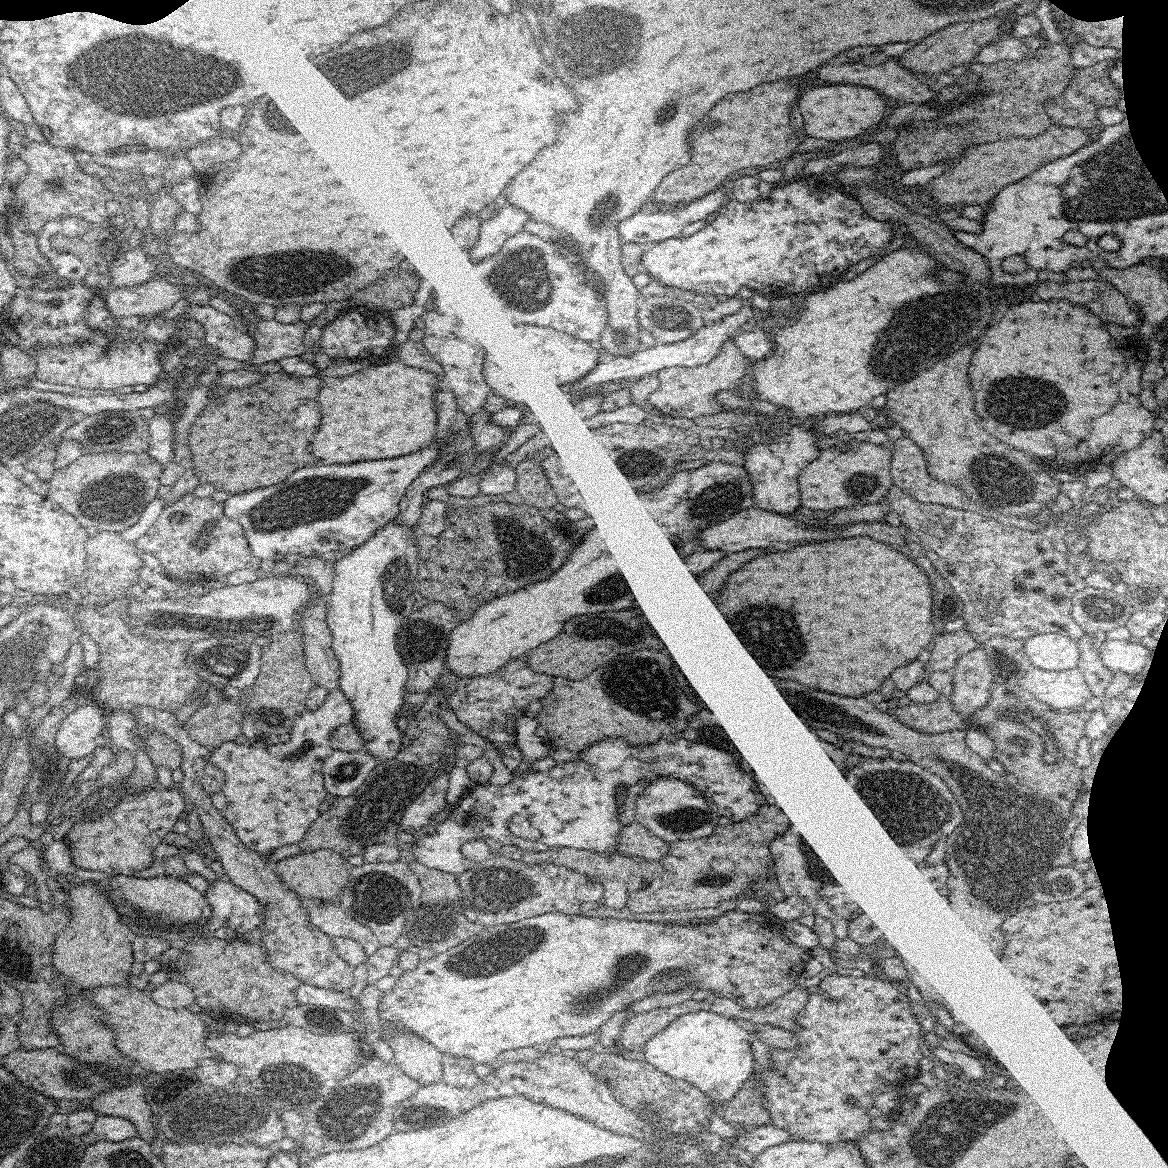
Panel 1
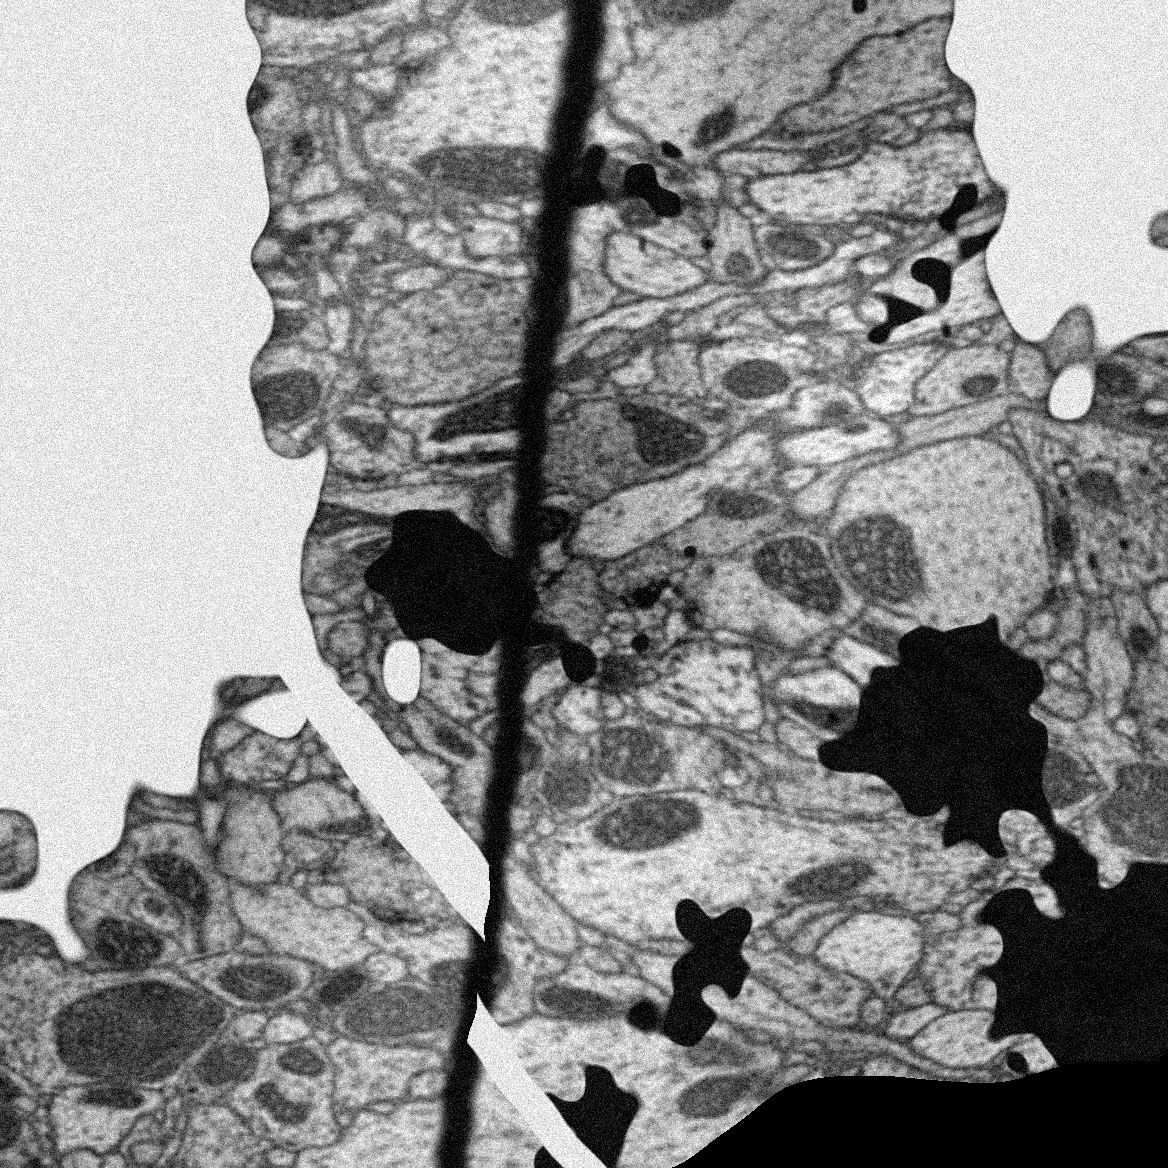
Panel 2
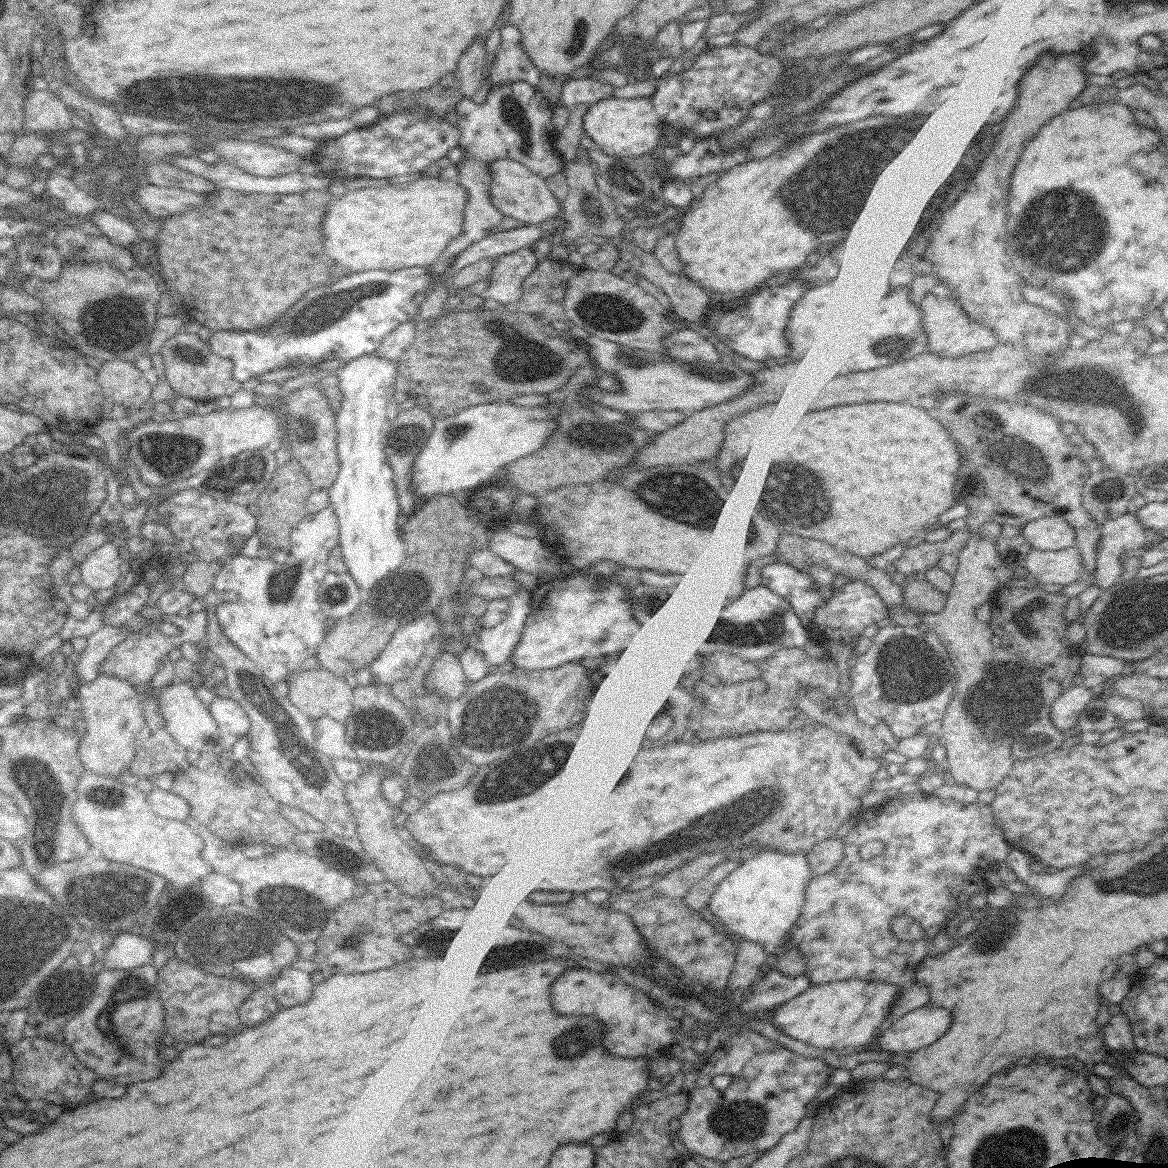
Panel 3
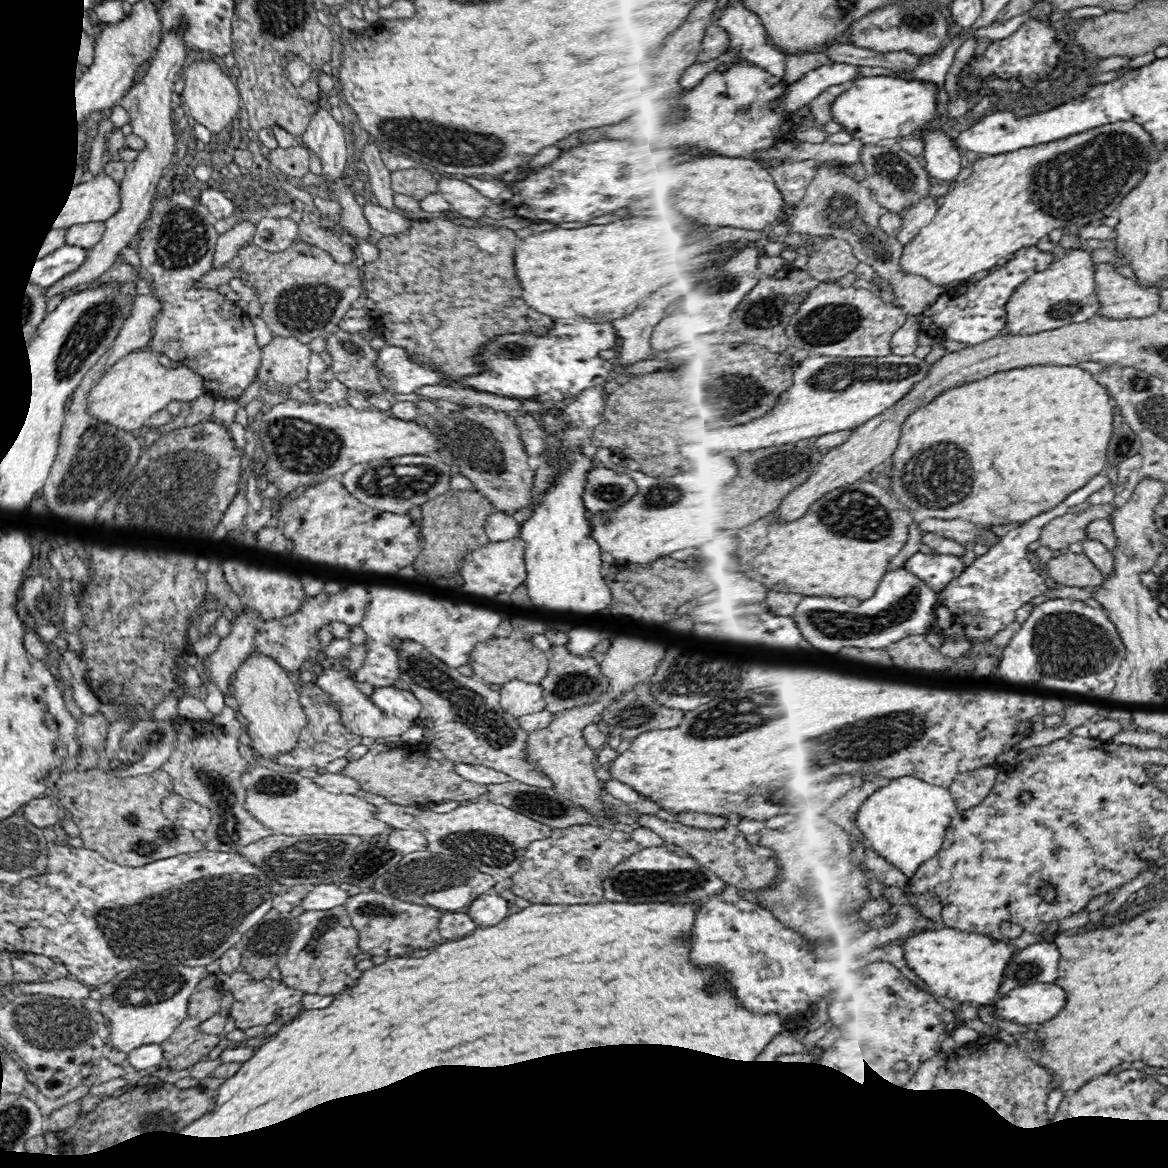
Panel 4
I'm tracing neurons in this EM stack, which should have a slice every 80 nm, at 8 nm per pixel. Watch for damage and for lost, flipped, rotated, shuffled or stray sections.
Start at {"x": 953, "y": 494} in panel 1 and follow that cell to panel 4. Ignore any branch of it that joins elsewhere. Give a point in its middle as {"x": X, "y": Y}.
{"x": 1121, "y": 297}

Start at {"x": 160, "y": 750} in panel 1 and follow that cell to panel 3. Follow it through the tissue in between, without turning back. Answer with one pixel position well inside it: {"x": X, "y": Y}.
{"x": 200, "y": 578}

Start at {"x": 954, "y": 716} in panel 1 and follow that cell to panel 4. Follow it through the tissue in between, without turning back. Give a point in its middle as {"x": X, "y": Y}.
{"x": 1073, "y": 569}

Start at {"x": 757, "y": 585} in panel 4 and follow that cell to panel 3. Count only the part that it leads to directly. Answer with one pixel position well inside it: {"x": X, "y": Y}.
{"x": 530, "y": 556}

